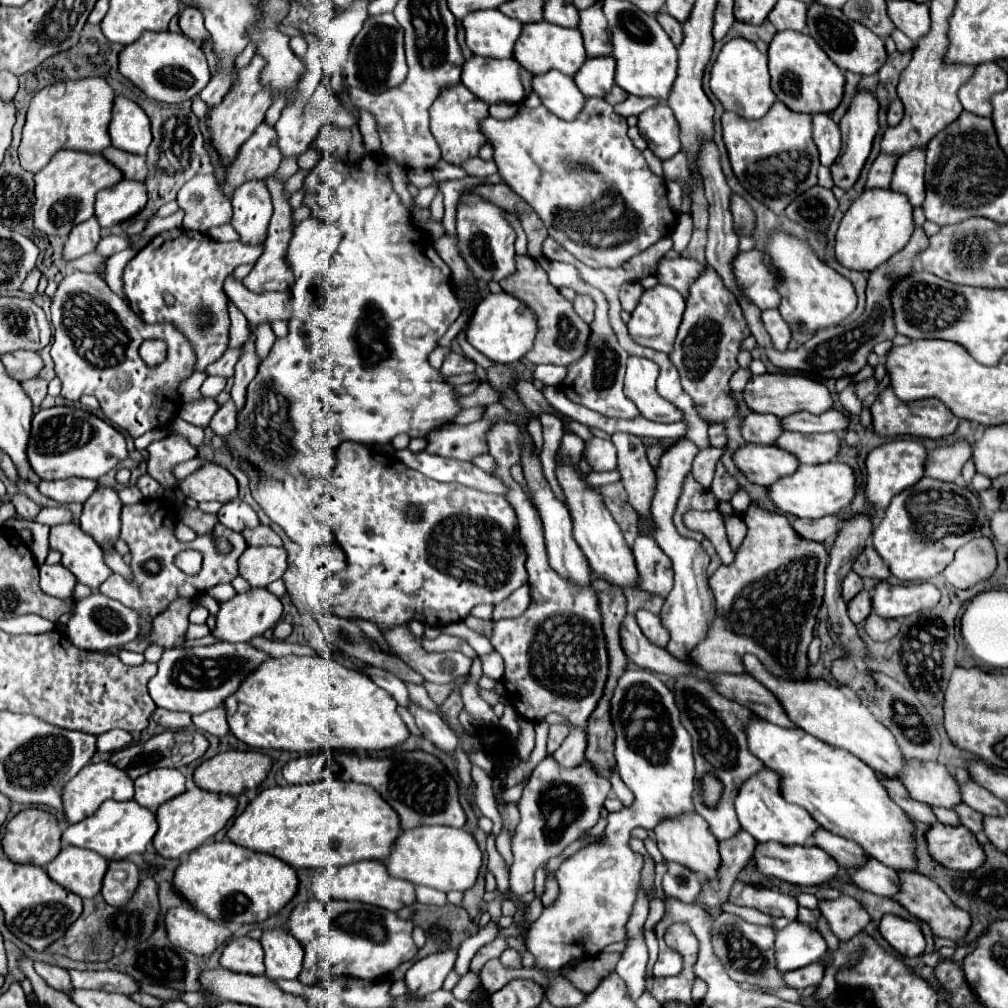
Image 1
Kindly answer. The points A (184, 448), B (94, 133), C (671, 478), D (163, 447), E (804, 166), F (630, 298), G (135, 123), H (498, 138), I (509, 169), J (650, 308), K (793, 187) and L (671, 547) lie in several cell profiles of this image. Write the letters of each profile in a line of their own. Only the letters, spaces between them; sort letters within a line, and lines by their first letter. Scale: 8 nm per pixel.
A D
B
C L
E K
F
G
H I
J

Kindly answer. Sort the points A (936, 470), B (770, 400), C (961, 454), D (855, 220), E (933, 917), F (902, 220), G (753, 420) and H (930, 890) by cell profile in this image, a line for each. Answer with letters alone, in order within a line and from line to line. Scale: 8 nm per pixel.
A C
B
D F
E H
G

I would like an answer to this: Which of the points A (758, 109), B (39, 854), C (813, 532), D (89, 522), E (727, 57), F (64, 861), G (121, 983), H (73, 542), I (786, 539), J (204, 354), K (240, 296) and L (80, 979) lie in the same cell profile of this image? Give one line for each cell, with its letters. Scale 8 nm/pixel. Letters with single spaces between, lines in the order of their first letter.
A E
B
C
D
F
G L
H
I
J
K

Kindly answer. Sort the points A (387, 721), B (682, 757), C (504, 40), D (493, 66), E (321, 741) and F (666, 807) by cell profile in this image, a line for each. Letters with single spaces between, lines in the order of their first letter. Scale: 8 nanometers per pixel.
A E
B F
C
D

